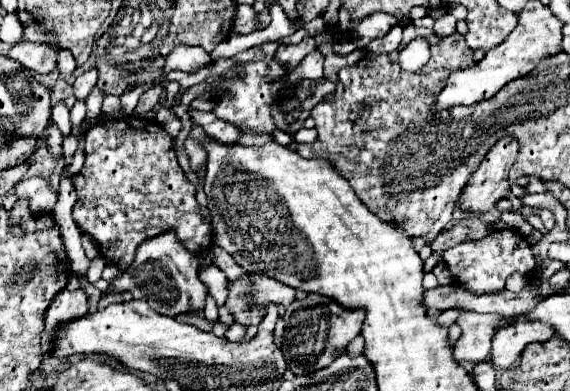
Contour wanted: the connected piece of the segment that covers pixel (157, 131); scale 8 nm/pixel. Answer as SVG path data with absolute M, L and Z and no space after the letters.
M137 117L113 119L113 121L103 121L99 125L93 125L87 131L85 157L87 159L83 167L93 167L95 179L107 177L107 195L95 193L91 195L91 199L77 199L73 207L73 219L83 233L89 233L97 241L101 255L109 263L117 263L123 271L125 267L129 267L139 243L167 229L175 229L183 245L197 255L203 255L209 249L213 241L211 225L201 217L195 199L195 187L189 183L189 179L185 177L183 169L177 163L177 157L173 153L173 137L161 125Z

